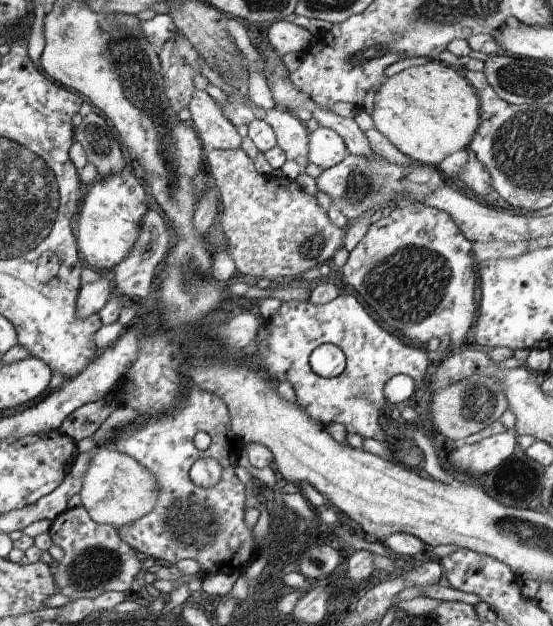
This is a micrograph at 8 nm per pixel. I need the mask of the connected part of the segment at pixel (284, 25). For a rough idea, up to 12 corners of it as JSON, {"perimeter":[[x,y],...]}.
{"perimeter":[[292,18],[272,22],[266,39],[280,57],[307,52],[313,39]]}

